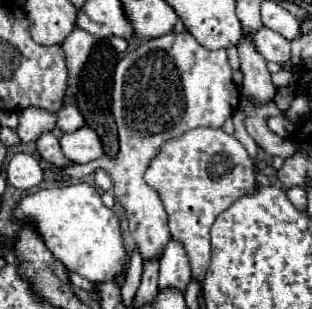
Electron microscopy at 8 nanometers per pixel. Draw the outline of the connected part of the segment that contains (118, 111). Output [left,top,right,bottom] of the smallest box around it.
[40,31,240,257]

